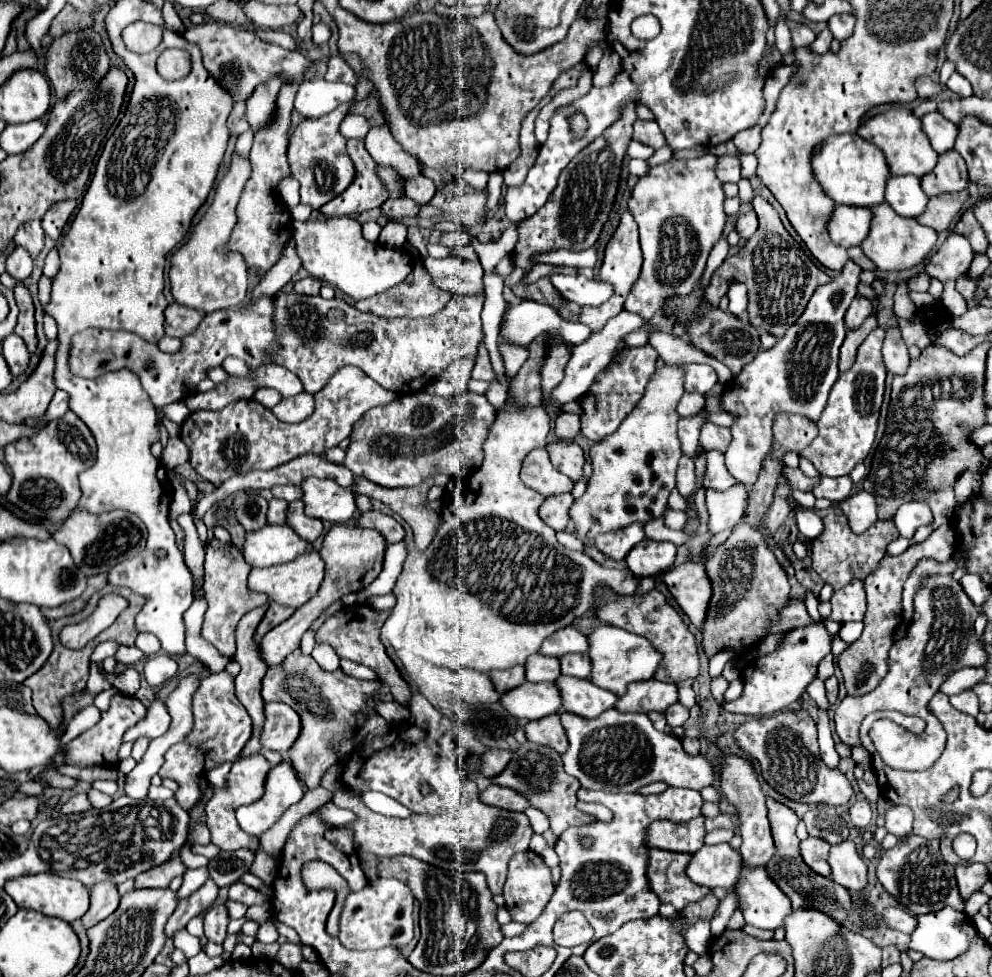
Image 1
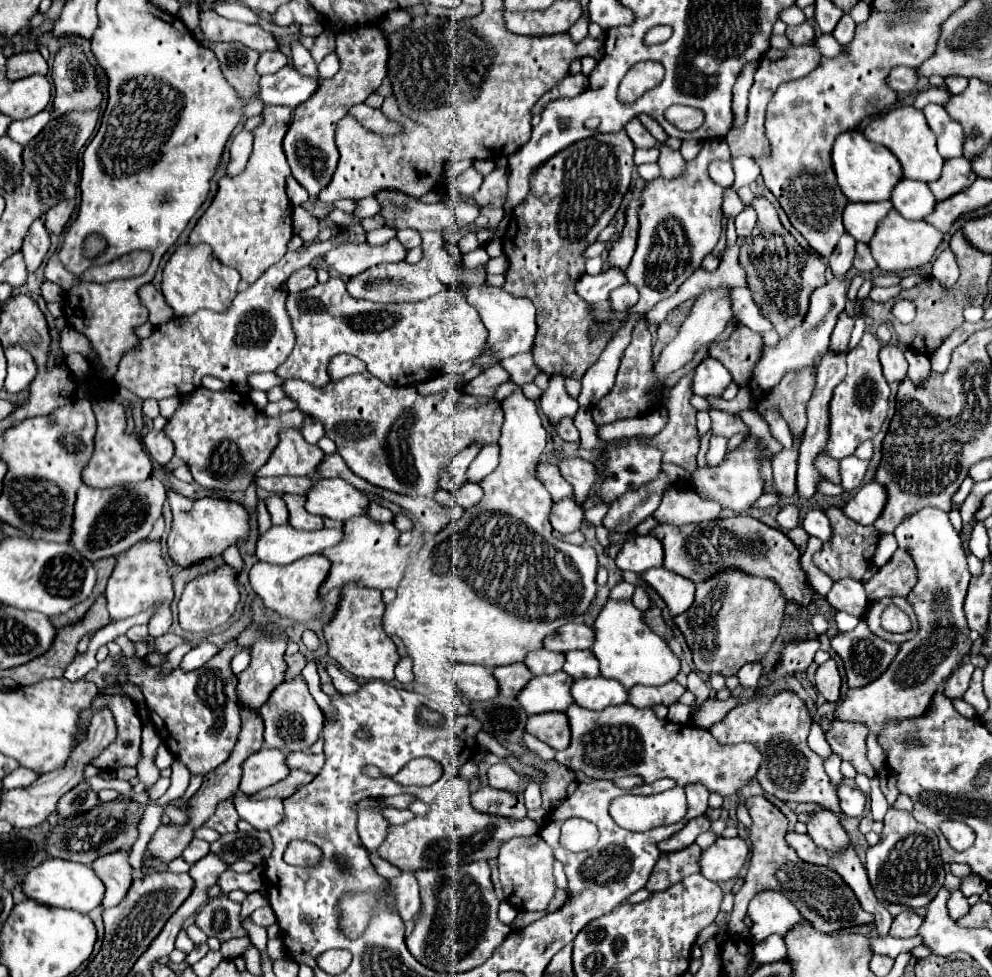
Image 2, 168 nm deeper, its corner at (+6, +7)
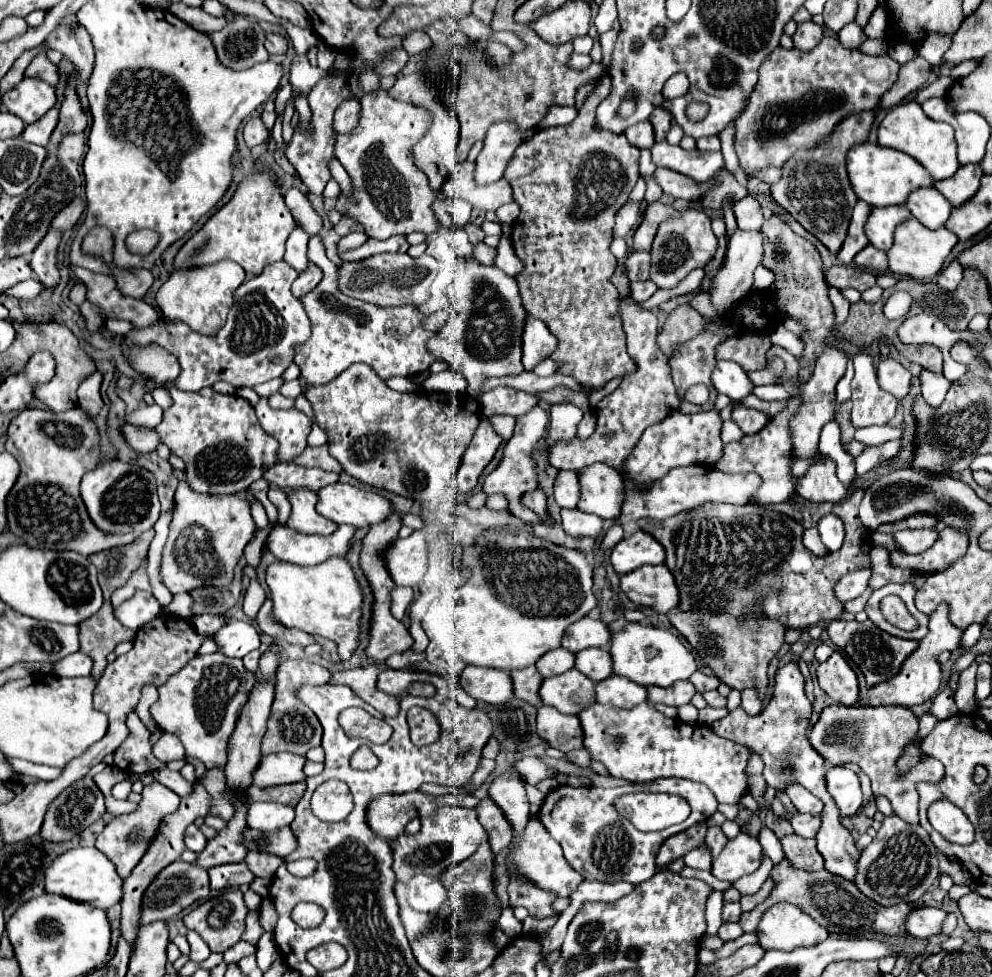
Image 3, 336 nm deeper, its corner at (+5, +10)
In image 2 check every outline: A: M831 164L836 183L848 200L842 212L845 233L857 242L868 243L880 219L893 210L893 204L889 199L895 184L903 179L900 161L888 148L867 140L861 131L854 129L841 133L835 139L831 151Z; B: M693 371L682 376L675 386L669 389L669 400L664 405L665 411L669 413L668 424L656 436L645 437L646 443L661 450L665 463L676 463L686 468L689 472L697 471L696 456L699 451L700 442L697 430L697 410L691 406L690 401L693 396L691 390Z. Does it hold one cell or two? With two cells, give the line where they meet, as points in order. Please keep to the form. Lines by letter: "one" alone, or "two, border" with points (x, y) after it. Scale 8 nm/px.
A: two, border (888, 200), (868, 201), (848, 201)
B: one

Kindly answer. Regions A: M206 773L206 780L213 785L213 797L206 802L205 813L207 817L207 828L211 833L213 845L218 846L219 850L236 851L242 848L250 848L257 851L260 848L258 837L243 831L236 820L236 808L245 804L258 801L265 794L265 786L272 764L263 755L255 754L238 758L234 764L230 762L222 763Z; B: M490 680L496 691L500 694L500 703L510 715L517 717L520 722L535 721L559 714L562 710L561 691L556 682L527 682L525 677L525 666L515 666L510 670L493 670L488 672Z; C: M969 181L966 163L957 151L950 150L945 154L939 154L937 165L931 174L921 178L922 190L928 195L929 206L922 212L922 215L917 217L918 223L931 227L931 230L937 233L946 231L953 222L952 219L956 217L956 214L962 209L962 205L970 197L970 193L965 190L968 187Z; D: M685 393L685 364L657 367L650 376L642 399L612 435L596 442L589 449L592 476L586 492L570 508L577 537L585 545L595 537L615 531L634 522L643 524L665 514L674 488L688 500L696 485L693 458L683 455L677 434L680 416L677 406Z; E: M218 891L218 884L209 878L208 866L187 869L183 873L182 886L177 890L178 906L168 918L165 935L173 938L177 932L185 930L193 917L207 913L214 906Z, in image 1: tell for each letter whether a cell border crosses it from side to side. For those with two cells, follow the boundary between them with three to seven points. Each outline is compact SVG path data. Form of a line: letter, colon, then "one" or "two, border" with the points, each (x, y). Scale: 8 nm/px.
A: two, border (233, 764), (226, 775), (226, 786), (221, 788), (213, 787)
B: two, border (527, 682), (523, 682), (519, 686), (500, 695)
C: two, border (964, 190), (955, 193), (942, 193), (929, 198)
D: two, border (682, 453), (679, 456), (675, 470), (674, 480), (676, 487)
E: two, border (209, 878), (190, 894), (179, 900)

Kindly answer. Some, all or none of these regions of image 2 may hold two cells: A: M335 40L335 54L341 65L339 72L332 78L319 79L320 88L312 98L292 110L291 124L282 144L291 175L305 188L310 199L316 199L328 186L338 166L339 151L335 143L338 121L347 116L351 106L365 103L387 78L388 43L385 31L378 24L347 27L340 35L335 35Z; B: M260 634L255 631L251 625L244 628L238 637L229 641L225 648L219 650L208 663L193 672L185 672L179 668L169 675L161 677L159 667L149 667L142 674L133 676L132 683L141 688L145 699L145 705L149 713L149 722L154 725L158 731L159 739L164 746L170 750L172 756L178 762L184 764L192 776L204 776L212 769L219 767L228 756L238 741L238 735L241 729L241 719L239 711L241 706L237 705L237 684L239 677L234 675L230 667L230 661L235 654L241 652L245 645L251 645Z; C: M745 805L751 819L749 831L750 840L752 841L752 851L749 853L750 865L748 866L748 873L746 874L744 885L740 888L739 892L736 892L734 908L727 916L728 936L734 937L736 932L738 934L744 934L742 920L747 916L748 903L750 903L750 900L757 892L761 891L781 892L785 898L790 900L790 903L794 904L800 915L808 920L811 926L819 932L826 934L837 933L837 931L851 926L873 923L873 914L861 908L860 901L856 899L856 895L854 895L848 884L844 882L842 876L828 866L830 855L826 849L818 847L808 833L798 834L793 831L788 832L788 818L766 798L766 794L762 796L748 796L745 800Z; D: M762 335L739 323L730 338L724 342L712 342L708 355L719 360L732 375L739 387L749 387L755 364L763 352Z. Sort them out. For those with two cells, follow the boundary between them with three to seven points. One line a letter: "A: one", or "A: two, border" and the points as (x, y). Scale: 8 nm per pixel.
A: one
B: one
C: two, border (788, 832), (785, 835), (785, 841), (802, 859), (815, 865), (827, 866)
D: one

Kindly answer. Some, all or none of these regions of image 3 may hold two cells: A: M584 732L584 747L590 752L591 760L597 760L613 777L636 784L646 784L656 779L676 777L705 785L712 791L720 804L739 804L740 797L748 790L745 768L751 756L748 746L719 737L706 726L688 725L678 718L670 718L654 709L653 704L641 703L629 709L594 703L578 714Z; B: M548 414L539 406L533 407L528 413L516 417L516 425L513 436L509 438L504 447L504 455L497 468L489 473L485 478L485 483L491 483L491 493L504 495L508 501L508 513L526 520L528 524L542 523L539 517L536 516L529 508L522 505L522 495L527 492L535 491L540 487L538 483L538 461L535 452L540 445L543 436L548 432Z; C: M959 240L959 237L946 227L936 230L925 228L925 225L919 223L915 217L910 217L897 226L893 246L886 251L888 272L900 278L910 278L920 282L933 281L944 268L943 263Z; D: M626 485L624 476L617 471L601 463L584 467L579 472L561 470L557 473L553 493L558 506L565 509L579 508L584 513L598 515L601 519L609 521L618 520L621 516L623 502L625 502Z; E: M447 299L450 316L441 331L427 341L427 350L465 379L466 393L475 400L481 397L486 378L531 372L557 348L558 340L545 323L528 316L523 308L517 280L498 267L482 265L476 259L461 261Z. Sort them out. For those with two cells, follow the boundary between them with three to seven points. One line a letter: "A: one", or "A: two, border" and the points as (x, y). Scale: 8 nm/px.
A: one
B: one
C: one
D: two, border (578, 472), (580, 490), (577, 507)
E: two, border (527, 315), (521, 334), (521, 362), (524, 370)

